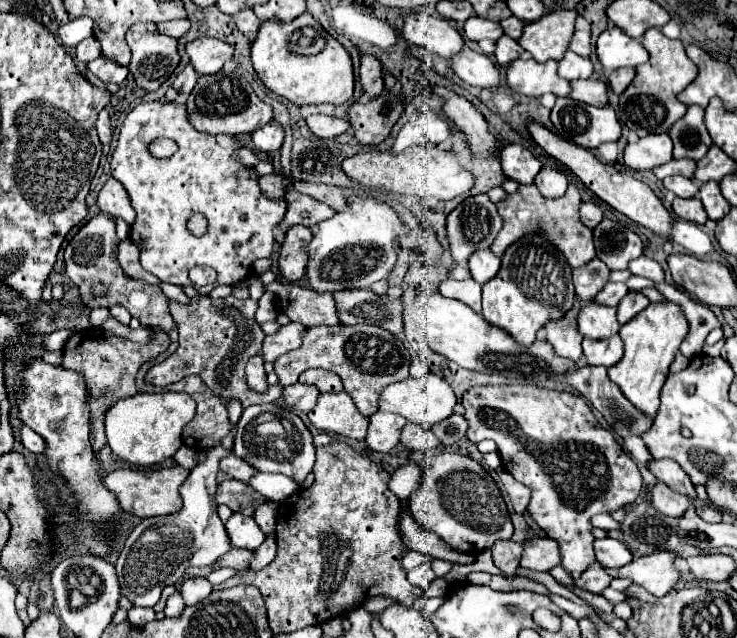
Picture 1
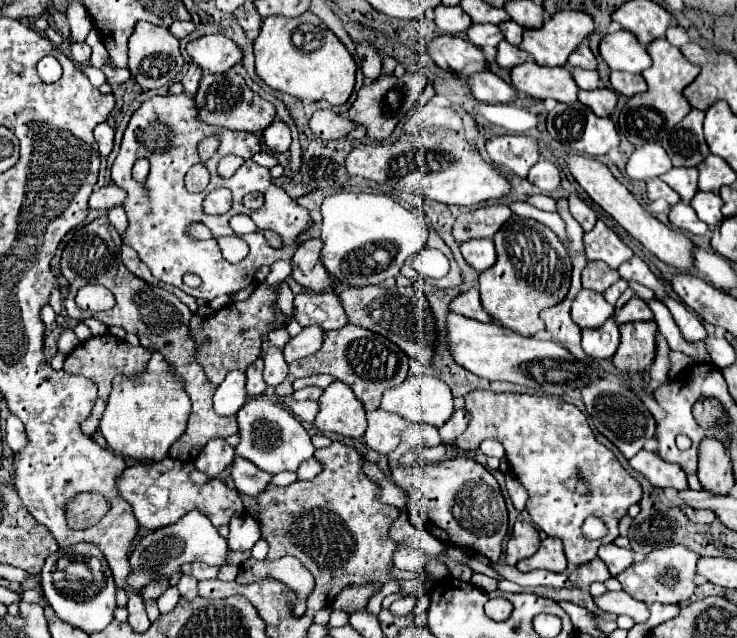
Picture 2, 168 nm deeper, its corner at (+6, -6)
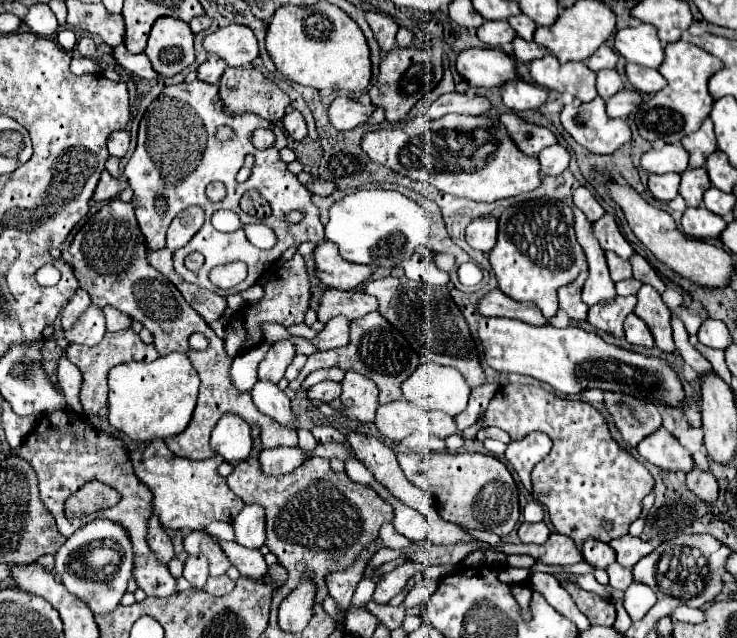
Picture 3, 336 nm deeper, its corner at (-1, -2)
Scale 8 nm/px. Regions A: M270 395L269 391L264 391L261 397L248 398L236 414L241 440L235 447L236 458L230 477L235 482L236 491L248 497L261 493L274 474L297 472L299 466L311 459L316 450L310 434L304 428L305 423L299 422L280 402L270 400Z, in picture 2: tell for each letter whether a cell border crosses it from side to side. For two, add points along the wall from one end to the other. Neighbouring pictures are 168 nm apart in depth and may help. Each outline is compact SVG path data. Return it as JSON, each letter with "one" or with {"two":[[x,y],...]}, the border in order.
{"A":{"two":[[236,456],[247,458],[266,472],[273,474]]}}

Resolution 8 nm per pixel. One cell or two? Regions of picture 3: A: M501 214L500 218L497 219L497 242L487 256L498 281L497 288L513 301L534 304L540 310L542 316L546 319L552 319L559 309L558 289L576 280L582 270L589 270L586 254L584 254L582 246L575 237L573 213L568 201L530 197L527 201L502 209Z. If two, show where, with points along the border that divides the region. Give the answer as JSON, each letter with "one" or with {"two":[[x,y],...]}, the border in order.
{"A":"one"}

